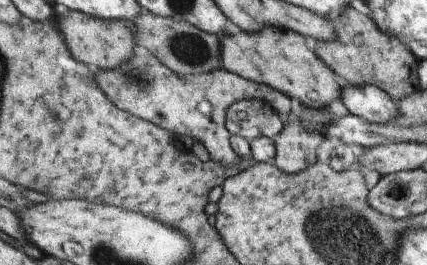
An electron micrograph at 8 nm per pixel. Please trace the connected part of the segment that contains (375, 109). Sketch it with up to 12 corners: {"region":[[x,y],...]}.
{"region":[[345,83],[339,101],[369,123],[399,117],[395,102],[375,85]]}

